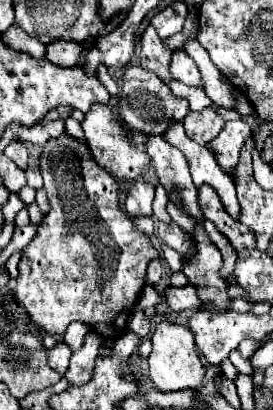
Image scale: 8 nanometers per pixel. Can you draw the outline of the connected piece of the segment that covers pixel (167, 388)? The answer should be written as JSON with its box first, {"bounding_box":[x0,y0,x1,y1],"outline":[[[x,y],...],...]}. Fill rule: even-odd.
{"bounding_box":[149,322,205,392],"outline":[[[161,322],[153,336],[153,352],[149,356],[149,372],[151,372],[151,380],[155,384],[155,388],[159,392],[175,392],[175,390],[187,390],[193,388],[197,390],[203,384],[205,378],[205,366],[201,364],[197,350],[195,350],[195,338],[191,336],[191,330],[179,324],[169,324],[169,322]]]}

